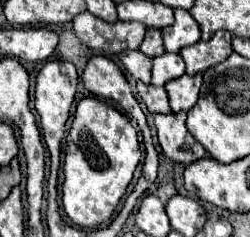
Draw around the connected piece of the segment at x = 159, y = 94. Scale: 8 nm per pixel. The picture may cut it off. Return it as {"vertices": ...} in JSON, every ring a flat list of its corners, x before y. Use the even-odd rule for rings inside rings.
{"vertices":[[137,81,137,93,145,101,149,113,171,113,165,87,153,87]]}

